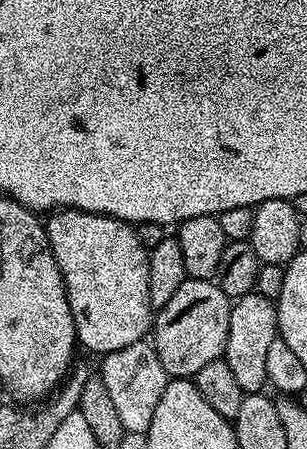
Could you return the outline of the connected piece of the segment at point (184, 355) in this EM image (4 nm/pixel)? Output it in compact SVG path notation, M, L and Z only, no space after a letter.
M186 278L170 302L156 312L151 341L159 361L170 378L189 379L213 361L224 356L227 331L230 330L232 300L212 280Z

